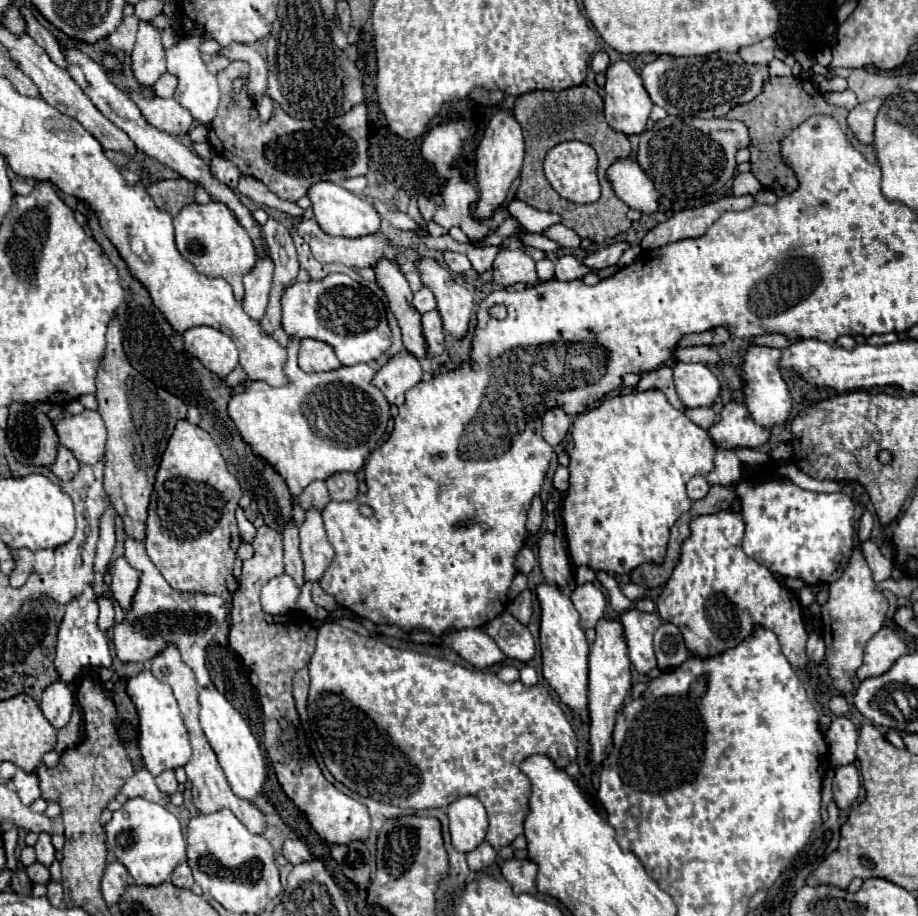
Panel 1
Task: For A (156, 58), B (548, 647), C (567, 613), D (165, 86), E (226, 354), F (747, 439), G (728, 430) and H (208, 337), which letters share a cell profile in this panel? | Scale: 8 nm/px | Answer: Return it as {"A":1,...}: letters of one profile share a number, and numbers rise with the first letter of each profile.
{"A":1,"B":2,"C":2,"D":3,"E":4,"F":5,"G":5,"H":4}

